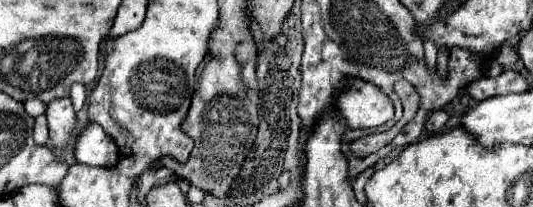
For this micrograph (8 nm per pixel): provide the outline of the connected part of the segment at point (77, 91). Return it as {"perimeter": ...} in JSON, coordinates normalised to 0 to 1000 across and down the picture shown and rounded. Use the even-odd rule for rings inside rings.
{"perimeter":[[[139,401],[131,435],[131,478],[135,488],[139,531],[150,536],[159,507],[163,478],[163,440],[159,415],[152,401]]]}

